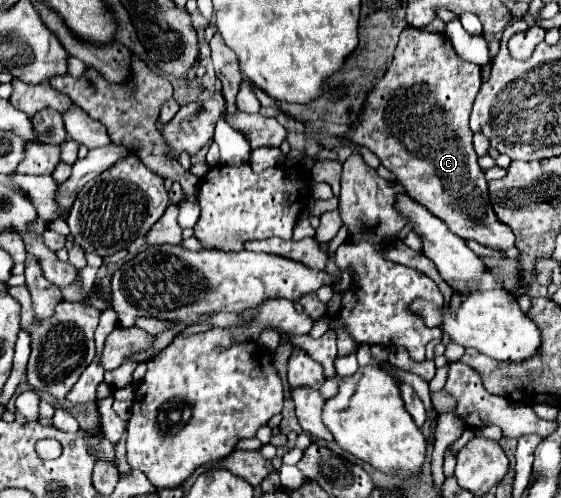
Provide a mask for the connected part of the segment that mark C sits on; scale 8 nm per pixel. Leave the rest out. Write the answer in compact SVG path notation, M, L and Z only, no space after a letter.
M405 28L395 48L391 66L369 92L361 122L357 128L347 130L347 138L377 154L381 164L397 176L397 182L405 188L405 192L419 204L427 206L427 210L443 220L453 234L465 240L477 240L489 248L509 250L515 246L515 234L497 218L491 206L485 172L477 162L477 154L471 142L473 132L469 130L469 114L479 86L481 66L461 60L447 36Z

